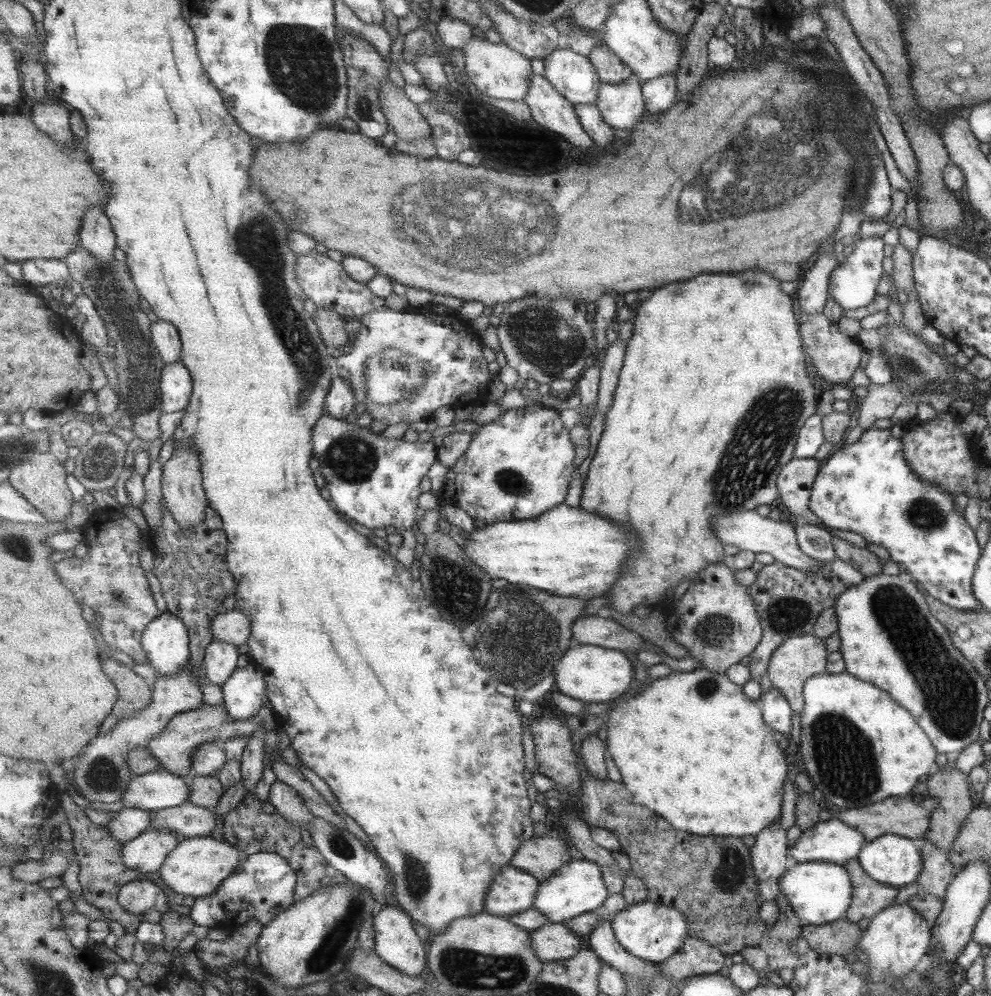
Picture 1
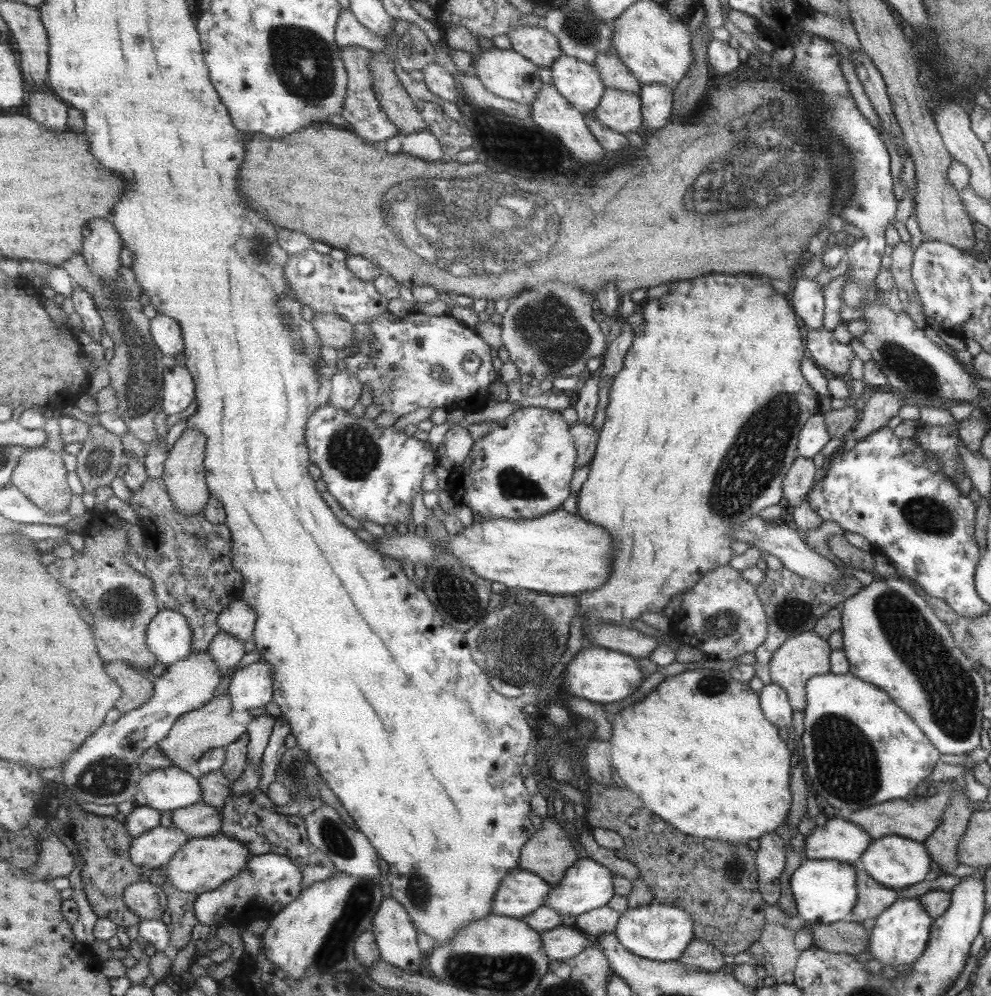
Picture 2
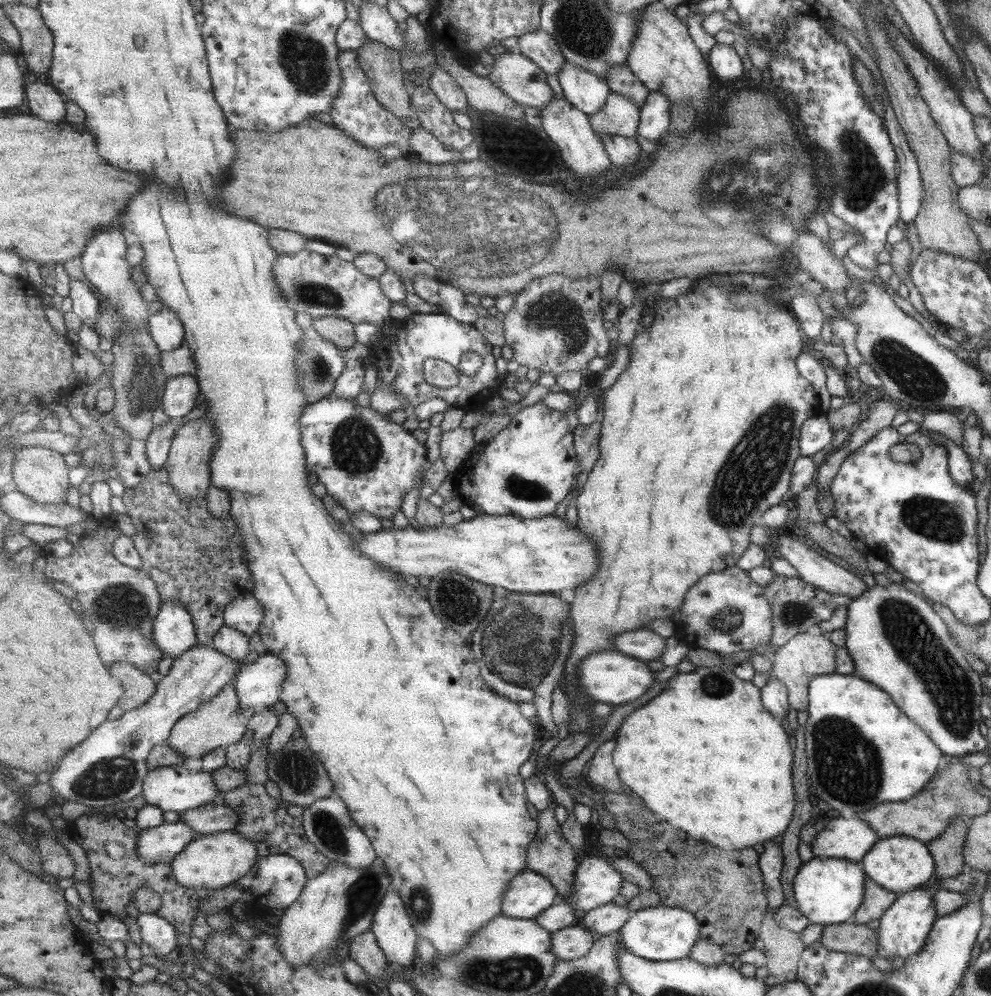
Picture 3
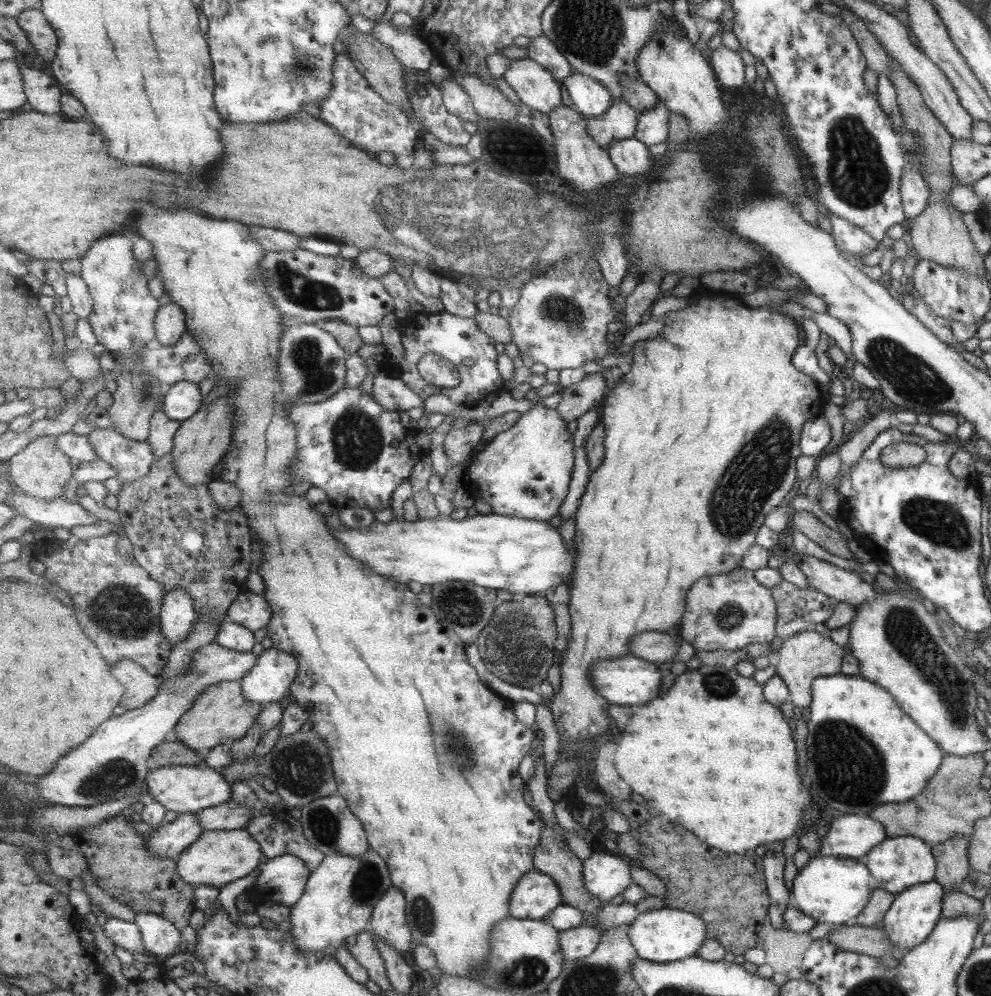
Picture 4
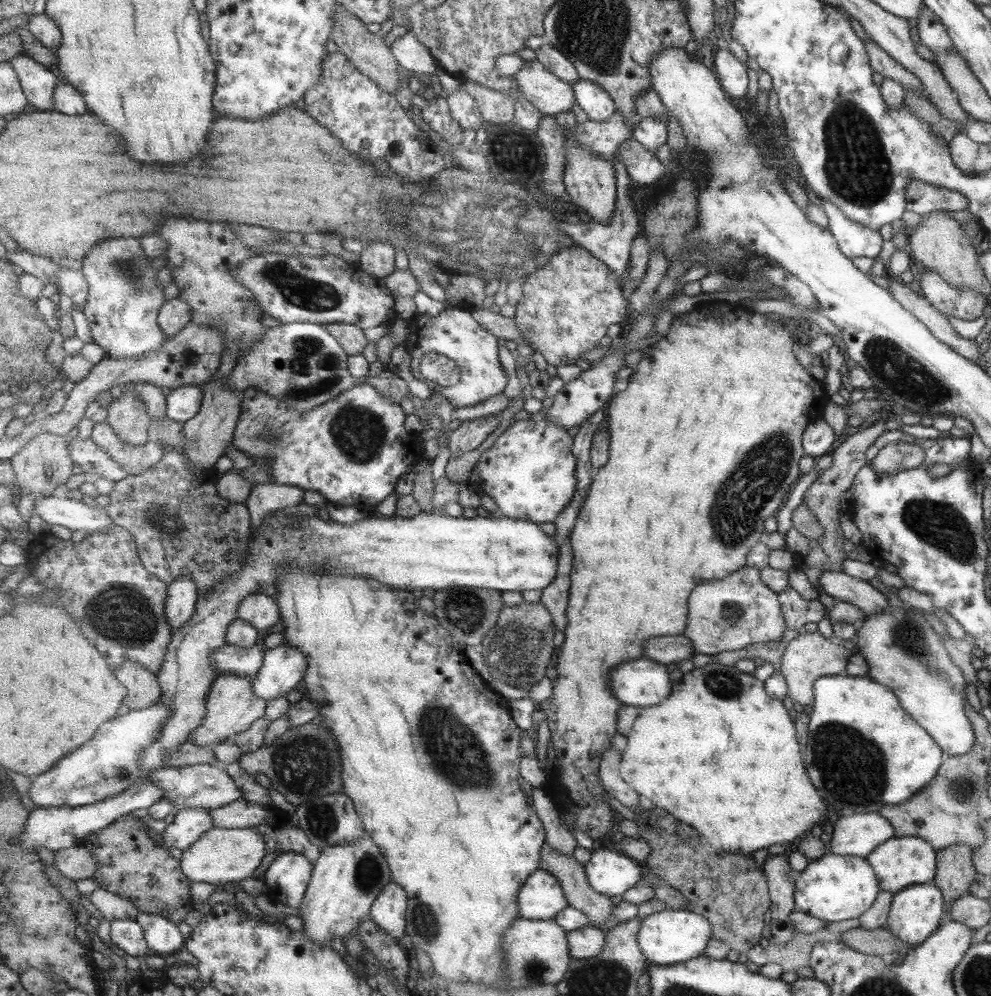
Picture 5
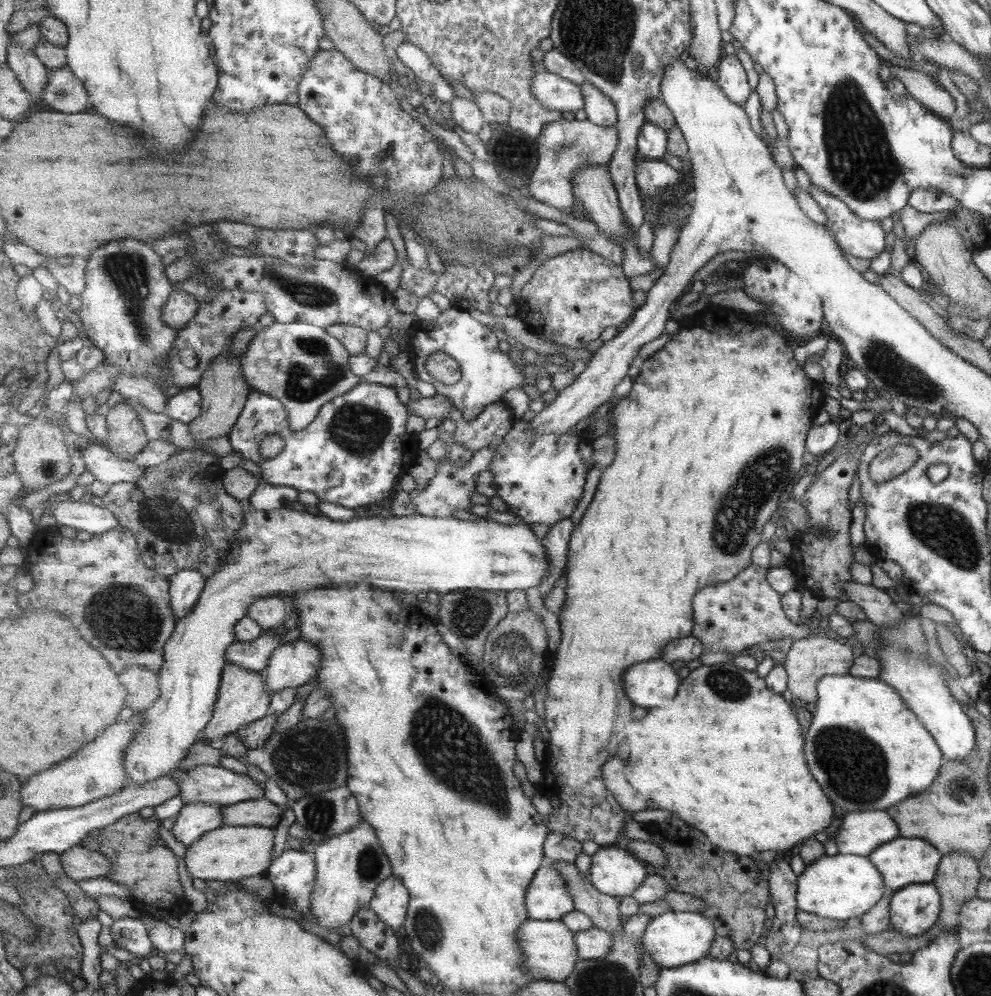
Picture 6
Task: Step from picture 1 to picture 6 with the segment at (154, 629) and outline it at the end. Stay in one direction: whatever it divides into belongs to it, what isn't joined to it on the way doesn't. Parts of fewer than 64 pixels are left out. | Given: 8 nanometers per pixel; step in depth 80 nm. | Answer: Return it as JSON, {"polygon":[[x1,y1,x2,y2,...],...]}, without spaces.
{"polygon":[[182,570,170,579,172,609,179,620,191,614,200,601,206,578,200,570]]}

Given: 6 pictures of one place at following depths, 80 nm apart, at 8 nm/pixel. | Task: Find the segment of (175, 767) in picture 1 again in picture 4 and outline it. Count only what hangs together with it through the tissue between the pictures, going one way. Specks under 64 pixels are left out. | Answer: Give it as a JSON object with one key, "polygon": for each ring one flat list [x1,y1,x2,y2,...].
{"polygon":[[242,681,220,682,209,687,197,701,195,706,184,717,173,731,173,739,186,744,201,755,208,755,212,748,231,743,245,735,256,724,257,715,262,711,263,705,249,702,245,699]]}

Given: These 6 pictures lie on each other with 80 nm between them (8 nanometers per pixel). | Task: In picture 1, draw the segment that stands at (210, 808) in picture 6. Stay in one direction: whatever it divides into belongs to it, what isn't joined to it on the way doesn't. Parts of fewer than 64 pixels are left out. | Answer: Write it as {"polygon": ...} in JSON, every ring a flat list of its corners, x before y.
{"polygon":[[149,829,137,838,124,843,122,857,125,866,139,872,160,872,179,840,169,832]]}

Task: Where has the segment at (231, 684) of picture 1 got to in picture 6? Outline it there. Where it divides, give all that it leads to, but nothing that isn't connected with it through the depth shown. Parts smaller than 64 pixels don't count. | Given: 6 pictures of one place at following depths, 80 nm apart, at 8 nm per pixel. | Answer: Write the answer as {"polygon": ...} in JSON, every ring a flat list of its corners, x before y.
{"polygon":[[302,639,279,645,264,675,271,696,286,689,297,689,315,678,321,669,321,649]]}

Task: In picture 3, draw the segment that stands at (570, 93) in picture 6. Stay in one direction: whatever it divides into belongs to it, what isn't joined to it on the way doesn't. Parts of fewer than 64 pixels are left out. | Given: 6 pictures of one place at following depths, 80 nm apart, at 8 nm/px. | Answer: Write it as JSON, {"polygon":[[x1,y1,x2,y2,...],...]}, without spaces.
{"polygon":[[509,51,504,54,495,55,494,65,489,71,483,72,490,81,500,88,509,98,516,100,517,103,541,110,545,108,553,98,553,90,547,84,547,73,530,58,523,53]]}

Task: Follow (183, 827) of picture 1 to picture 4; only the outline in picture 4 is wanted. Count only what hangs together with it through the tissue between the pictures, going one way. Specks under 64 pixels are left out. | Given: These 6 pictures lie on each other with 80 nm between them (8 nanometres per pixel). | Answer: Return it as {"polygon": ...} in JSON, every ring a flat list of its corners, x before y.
{"polygon":[[229,800,219,806,201,809,196,816,204,830,239,830,246,828,252,810]]}

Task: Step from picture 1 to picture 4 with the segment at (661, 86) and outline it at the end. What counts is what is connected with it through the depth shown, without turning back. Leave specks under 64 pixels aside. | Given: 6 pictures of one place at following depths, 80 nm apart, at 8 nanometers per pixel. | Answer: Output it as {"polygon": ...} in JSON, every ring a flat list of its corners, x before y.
{"polygon":[[657,101,649,110,643,111,637,119,636,137,645,147,666,143,668,138,669,110]]}

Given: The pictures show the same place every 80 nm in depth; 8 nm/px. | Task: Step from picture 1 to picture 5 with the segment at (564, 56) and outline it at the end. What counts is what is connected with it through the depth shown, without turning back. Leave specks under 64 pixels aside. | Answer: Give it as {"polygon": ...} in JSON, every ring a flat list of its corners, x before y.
{"polygon":[[579,79,573,84,576,102,588,115,597,122,605,122,613,118,617,110,617,103,609,91,592,80]]}

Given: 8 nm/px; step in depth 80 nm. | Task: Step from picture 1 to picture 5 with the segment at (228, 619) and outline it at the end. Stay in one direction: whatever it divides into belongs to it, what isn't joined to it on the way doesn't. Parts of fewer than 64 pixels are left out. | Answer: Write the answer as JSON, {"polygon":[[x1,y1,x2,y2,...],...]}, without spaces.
{"polygon":[[262,593,250,594,239,603,238,618,257,628,259,632,265,632,269,627,281,621,279,605,274,598]]}

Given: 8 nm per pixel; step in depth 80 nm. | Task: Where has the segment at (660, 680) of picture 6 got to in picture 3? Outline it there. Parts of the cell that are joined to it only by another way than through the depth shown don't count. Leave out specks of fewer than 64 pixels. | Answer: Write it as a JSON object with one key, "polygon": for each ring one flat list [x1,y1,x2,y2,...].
{"polygon":[[614,650,599,652,587,656,578,669,578,681,581,689,591,695,593,701,605,703,610,706,625,704,636,700,651,684,651,672,647,666,635,658]]}

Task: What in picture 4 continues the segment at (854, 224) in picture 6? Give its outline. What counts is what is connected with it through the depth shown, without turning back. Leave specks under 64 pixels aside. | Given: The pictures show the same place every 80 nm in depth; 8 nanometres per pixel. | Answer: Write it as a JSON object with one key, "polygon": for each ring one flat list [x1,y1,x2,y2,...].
{"polygon":[[829,212,827,218,829,218,831,236,836,246,845,252,847,256,851,257,852,254,863,256,881,246,879,242,876,242,876,239,869,236,868,232,847,223,844,219,831,215]]}

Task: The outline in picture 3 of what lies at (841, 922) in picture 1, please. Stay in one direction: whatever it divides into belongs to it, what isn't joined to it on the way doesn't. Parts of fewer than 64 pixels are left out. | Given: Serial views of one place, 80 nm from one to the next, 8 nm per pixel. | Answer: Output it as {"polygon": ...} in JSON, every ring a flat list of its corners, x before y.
{"polygon":[[857,923,823,925,819,942,831,951,874,957,878,950,876,931]]}

